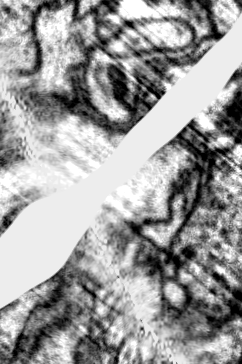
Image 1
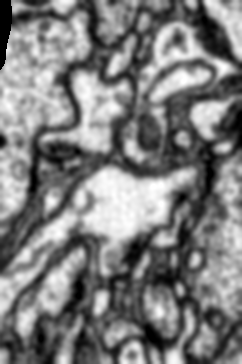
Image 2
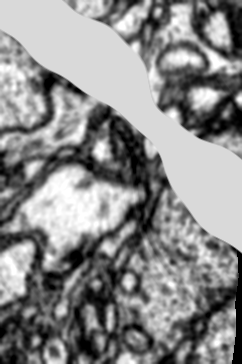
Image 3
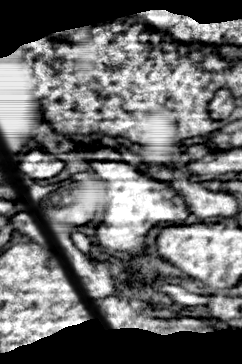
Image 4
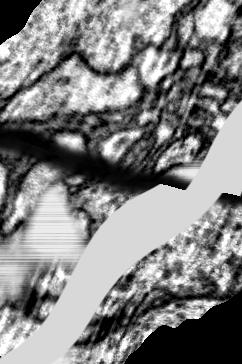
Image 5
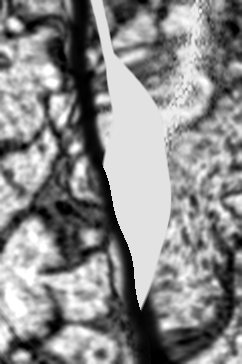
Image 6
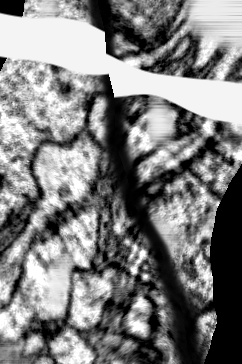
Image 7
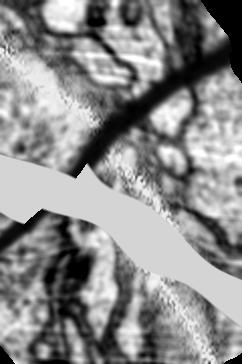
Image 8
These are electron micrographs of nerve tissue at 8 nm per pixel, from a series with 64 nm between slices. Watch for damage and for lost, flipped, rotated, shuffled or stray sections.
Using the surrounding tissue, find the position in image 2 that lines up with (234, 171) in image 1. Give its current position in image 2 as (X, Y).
(239, 178)

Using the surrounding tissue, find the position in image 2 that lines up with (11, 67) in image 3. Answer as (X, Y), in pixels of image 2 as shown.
(37, 72)

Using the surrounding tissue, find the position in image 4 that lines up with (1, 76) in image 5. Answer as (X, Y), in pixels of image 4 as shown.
(137, 321)

